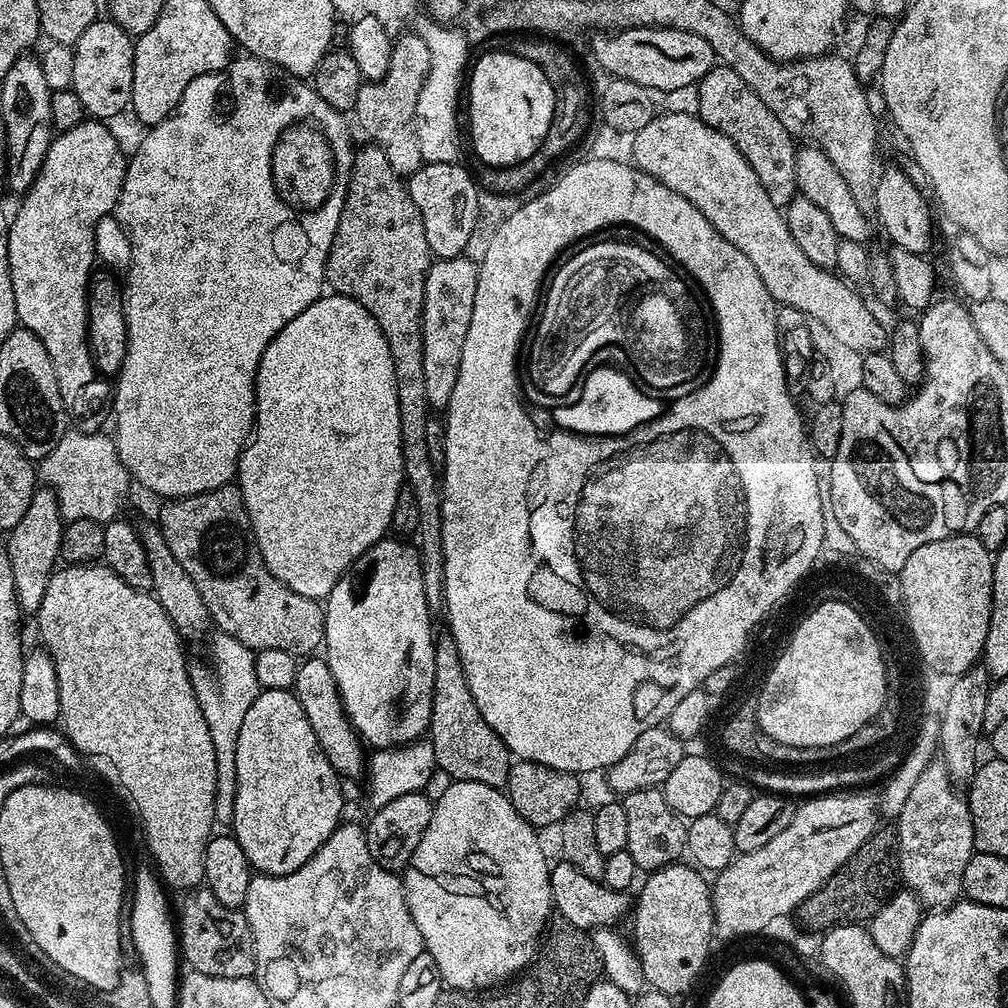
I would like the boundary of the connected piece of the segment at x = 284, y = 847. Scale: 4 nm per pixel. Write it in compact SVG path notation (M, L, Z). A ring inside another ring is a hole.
M266 688L260 691L250 710L246 710L246 718L242 718L242 730L238 730L236 797L230 825L248 863L257 873L285 876L298 870L307 860L312 859L313 854L330 838L330 834L334 834L336 827L342 823L340 811L344 808L344 792L340 789L339 779L341 777L326 758L295 691L287 688Z

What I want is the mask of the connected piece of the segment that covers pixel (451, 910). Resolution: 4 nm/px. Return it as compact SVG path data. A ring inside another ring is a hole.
M453 781L450 788L442 795L442 798L435 801L430 818L430 826L426 826L426 834L422 834L422 842L418 842L418 850L414 850L412 860L408 867L403 869L402 879L404 881L404 893L406 894L406 906L418 925L418 934L424 939L424 951L429 952L438 962L440 979L449 989L477 988L481 984L498 984L505 982L515 972L526 967L536 952L536 939L545 931L550 917L554 912L552 903L552 887L550 886L550 860L544 857L540 849L539 833L532 827L516 810L508 800L507 795L499 788L486 786L478 781Z

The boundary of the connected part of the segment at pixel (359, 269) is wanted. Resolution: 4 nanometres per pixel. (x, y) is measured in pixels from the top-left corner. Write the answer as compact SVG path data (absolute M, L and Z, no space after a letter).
M365 143L365 148L352 158L352 177L348 183L348 196L334 234L334 242L328 251L324 271L327 287L333 293L358 301L378 322L386 342L390 346L390 358L394 358L394 378L398 386L398 414L402 422L402 446L404 447L404 479L407 487L414 490L418 504L428 504L442 494L442 480L430 463L430 450L426 447L426 422L430 409L426 398L426 374L422 371L422 310L426 274L434 257L426 242L426 230L422 230L422 214L408 193L408 185L390 166L386 154L375 144Z

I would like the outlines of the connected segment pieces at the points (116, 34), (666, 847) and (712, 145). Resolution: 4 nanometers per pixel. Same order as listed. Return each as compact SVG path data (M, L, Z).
M97 18L86 31L82 38L72 48L74 56L74 76L71 89L82 98L82 106L89 117L101 122L107 122L112 115L127 109L132 103L132 87L134 86L134 50L136 49L133 37L121 24L111 18Z
M660 788L634 790L630 795L623 797L622 803L629 828L629 843L626 850L630 858L634 858L641 873L656 872L660 868L665 868L667 864L677 863L685 855L688 825L683 816L670 810L670 802L666 802Z
M664 112L663 114L653 115L642 130L638 130L631 137L632 156L631 163L641 168L646 174L653 176L660 184L670 186L674 194L682 194L730 242L730 246L738 246L746 258L750 258L754 270L758 270L758 278L766 286L769 297L777 305L786 308L797 308L802 310L809 321L821 324L838 343L850 351L860 351L860 354L881 351L886 344L886 328L880 325L880 320L874 313L868 309L868 304L855 292L853 285L849 281L841 278L835 271L814 266L802 250L798 250L798 242L794 242L794 234L790 234L788 224L784 221L784 213L781 205L770 202L770 194L766 194L766 186L758 182L758 174L750 170L750 162L742 158L742 150L726 138L718 130L710 127L706 121L701 120L699 116L690 114L678 114L677 112Z

